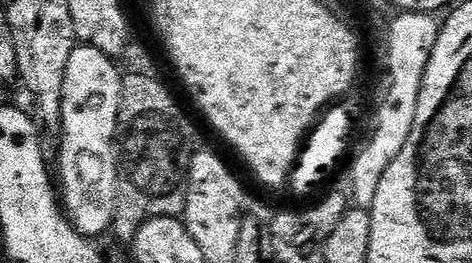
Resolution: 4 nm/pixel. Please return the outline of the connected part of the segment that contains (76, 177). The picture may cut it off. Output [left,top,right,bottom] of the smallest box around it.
[55,46,123,238]

